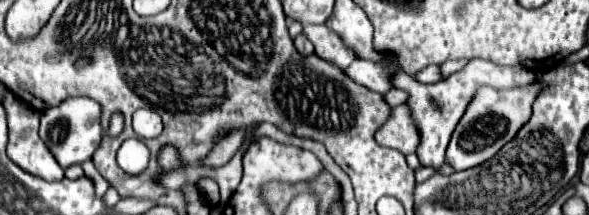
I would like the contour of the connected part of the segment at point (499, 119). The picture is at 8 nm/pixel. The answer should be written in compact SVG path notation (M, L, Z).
M535 82L528 86L518 86L506 88L506 90L496 90L492 86L480 86L476 94L472 96L464 116L456 124L450 144L446 148L446 162L454 170L468 170L472 166L478 166L486 162L506 140L514 138L514 132L530 118L532 114L532 104L536 95L541 90L542 84Z

